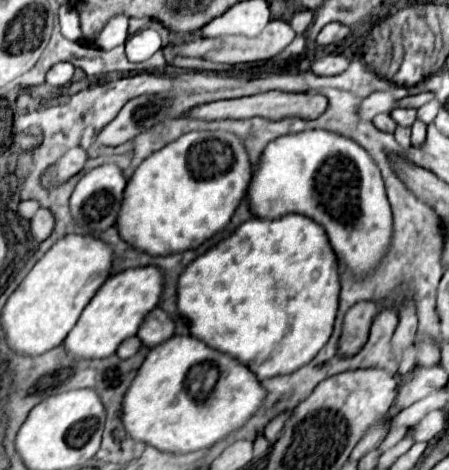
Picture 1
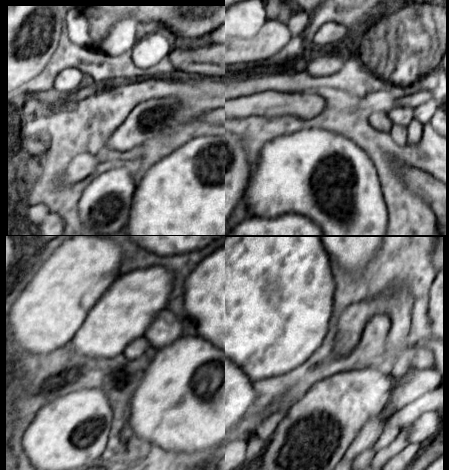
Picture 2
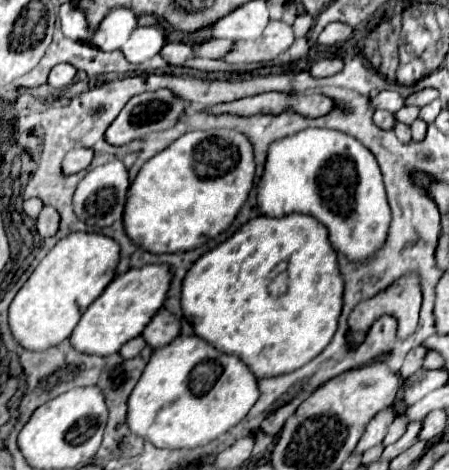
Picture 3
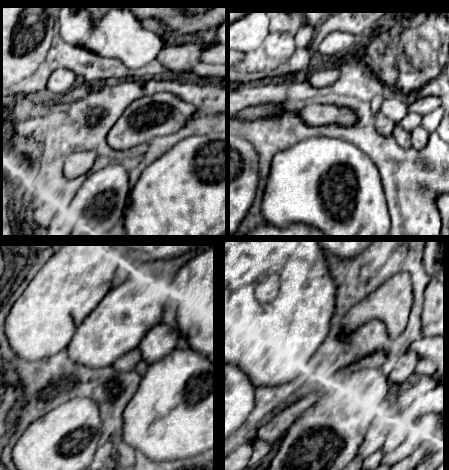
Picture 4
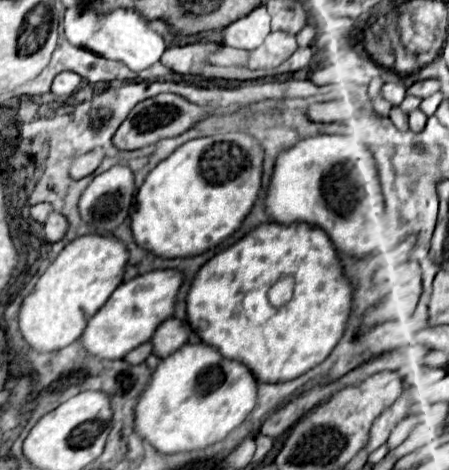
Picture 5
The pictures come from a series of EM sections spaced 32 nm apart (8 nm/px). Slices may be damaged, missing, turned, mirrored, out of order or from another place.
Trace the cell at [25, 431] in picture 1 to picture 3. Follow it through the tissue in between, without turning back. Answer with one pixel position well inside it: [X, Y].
[61, 434]

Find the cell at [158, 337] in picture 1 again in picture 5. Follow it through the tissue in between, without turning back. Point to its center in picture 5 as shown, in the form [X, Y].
[174, 335]

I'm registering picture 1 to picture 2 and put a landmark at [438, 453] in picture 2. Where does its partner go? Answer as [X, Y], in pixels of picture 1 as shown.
[445, 451]

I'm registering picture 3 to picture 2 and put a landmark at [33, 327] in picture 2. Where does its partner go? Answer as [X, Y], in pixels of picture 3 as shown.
[27, 326]

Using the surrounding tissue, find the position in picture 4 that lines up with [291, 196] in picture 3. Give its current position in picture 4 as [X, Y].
[292, 205]

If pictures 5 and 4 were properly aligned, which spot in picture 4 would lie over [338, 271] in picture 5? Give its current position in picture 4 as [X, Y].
[325, 268]

